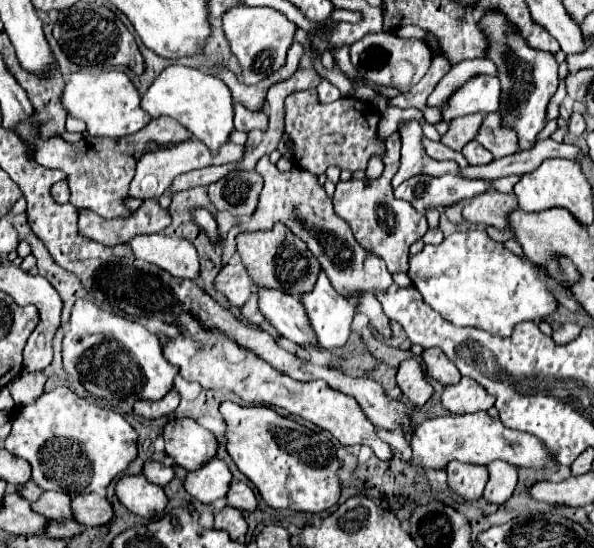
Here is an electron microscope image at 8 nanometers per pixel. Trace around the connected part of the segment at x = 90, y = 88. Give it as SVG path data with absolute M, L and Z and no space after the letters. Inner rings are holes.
M113 66L84 67L84 71L72 72L66 78L64 92L60 96L64 110L86 122L88 136L122 138L144 128L152 118L140 106L140 96L130 78Z

